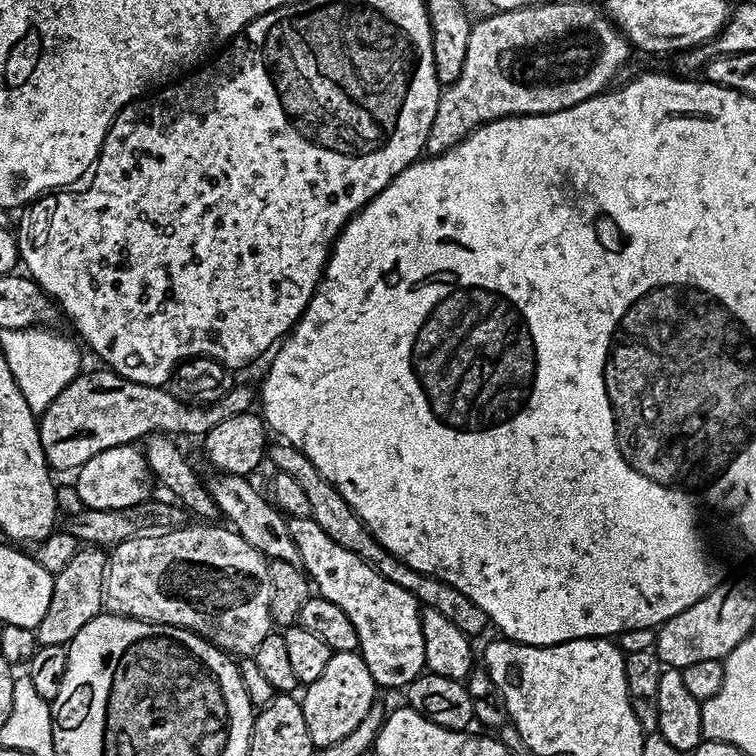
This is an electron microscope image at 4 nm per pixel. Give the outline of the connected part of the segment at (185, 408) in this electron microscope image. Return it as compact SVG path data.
M81 371L39 417L40 441L49 469L57 473L71 473L79 470L90 458L94 458L94 454L102 454L102 450L110 450L123 444L135 445L141 438L153 434L181 432L184 436L202 438L207 432L214 430L218 422L249 411L254 404L253 389L251 392L248 388L233 386L215 402L189 402L180 399L167 387L155 388L130 382L118 372L104 371Z

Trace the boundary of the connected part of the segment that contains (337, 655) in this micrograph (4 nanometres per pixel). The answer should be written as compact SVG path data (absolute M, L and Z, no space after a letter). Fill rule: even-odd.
M359 651L333 652L318 682L307 685L303 692L306 730L310 730L313 749L318 749L342 742L342 738L346 738L346 734L366 718L368 711L377 703L378 686Z

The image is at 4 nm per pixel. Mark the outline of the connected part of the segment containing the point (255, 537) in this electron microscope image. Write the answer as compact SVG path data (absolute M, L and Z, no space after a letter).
M221 471L212 475L216 476L207 477L206 480L208 493L214 498L216 509L220 511L221 517L234 531L242 538L246 538L246 542L250 542L250 546L254 546L254 550L258 550L268 560L300 564L298 546L294 546L294 538L290 538L288 520L284 512L280 511L267 495L264 497L251 484L253 481L249 477L235 476Z

